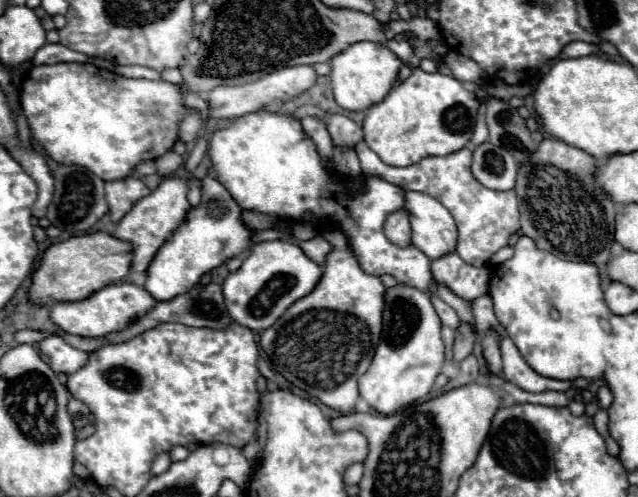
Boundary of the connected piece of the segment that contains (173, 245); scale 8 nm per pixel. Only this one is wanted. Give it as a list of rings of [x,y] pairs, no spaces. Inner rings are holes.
[[[205,176],[201,180],[201,196],[209,196],[209,198],[221,198],[227,206],[229,212],[215,220],[207,214],[207,202],[201,202],[197,208],[191,208],[187,212],[185,224],[181,224],[181,228],[177,228],[177,232],[173,232],[171,240],[167,240],[157,256],[153,258],[151,266],[147,268],[147,282],[145,282],[145,290],[159,302],[167,302],[173,300],[173,296],[179,296],[181,292],[187,292],[189,288],[193,288],[203,274],[211,272],[213,268],[221,266],[225,260],[241,256],[245,252],[249,252],[251,244],[253,244],[253,234],[255,230],[245,228],[243,220],[241,220],[241,212],[243,208],[233,200],[233,196],[225,190],[223,194],[219,192],[219,184],[215,178]]]

